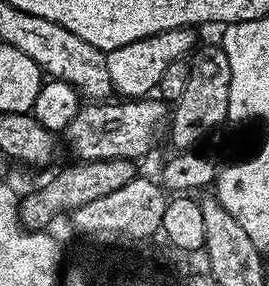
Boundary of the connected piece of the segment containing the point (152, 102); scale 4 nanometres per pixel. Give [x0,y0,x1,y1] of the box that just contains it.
[67,97,171,161]

